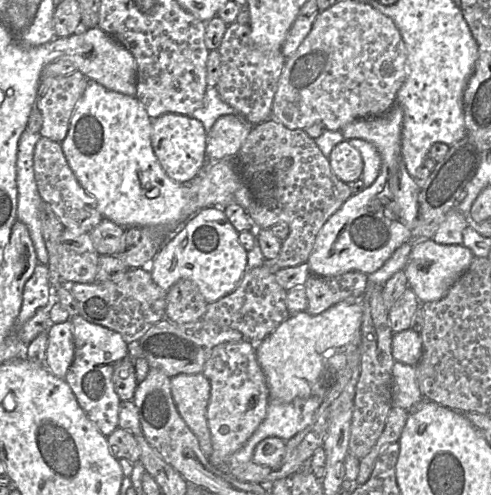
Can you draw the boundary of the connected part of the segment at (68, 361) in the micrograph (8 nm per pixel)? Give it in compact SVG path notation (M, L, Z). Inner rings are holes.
M72 323L52 324L48 329L46 367L56 377L64 379L75 357Z

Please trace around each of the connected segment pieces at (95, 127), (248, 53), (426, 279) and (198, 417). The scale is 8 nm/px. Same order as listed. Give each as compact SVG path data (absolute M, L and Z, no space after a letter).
M94 80L88 81L72 114L68 133L61 146L76 179L96 200L97 208L104 218L125 229L171 226L177 231L190 217L205 208L224 209L230 204L237 204L247 213L248 206L255 202L255 199L239 174L235 158L207 161L200 170L200 176L203 176L200 189L188 202L185 195L186 186L169 178L154 154L151 144L152 125L153 119L135 96L109 90Z
M235 21L228 25L218 51L221 75L216 88L221 99L253 125L269 120L278 81L287 60L282 49L258 48L251 38L250 25Z
M432 239L413 245L404 272L417 299L422 303L442 299L450 287L469 268L475 255L463 244L438 244Z
M179 374L171 378L171 393L177 410L198 438L200 447L209 459L212 454L211 435L206 416L211 386L202 374Z

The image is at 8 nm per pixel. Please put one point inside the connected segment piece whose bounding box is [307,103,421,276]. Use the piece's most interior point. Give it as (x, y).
(362, 235)

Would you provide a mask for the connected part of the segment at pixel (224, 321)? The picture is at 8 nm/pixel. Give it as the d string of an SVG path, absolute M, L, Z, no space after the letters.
M266 264L248 269L233 292L208 304L201 319L221 328L236 330L251 343L262 342L290 316L286 307L287 291L277 283L275 270L279 269L270 268Z

